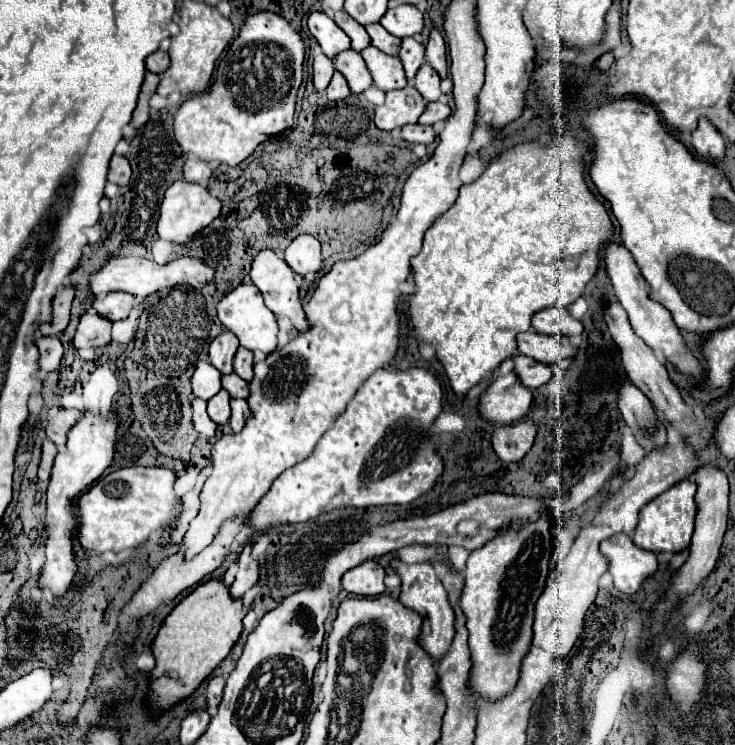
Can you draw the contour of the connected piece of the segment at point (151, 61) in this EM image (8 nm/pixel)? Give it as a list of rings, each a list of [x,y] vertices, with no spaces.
[[[157,50],[157,52],[153,52],[149,58],[147,58],[147,70],[149,72],[155,72],[155,74],[163,74],[167,68],[169,68],[169,62],[171,62],[171,58],[169,58],[169,52],[163,52],[163,50]]]

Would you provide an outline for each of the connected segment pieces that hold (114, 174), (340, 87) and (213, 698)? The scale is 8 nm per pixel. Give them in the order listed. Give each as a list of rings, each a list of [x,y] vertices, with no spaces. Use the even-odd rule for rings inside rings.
[[[113,156],[111,164],[109,164],[109,176],[107,180],[117,184],[117,186],[127,186],[131,178],[131,166],[127,162],[127,158],[123,156]]]
[[[339,72],[333,74],[333,80],[331,80],[331,84],[327,86],[325,92],[327,92],[329,100],[343,100],[343,98],[347,98],[351,94],[349,84],[345,82],[345,76],[341,76]]]
[[[213,676],[207,684],[207,712],[213,716],[219,702],[221,702],[221,694],[223,694],[223,686],[225,686],[225,680],[221,676]]]

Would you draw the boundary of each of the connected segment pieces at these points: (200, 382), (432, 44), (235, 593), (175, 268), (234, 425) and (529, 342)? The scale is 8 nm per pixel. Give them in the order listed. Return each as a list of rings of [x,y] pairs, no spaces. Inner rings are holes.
[[[199,362],[193,376],[191,376],[191,390],[195,398],[209,400],[221,390],[221,374],[213,370],[209,362]]]
[[[433,26],[431,32],[429,32],[425,60],[439,72],[441,78],[447,76],[447,48],[445,48],[445,40],[443,40],[437,26]]]
[[[249,544],[243,548],[239,556],[239,570],[233,586],[229,588],[231,598],[243,598],[243,594],[255,586],[257,578],[259,578],[259,562],[251,560],[251,544]]]
[[[181,256],[173,262],[167,264],[157,264],[153,260],[145,260],[145,258],[111,258],[97,274],[91,276],[89,280],[89,288],[91,294],[101,296],[113,290],[121,290],[121,292],[129,292],[137,298],[145,298],[151,296],[159,290],[165,288],[175,288],[175,286],[191,286],[191,288],[203,288],[205,284],[209,284],[215,276],[215,268],[211,268],[209,264],[205,264],[201,258],[195,256]]]
[[[231,398],[230,407],[231,418],[229,418],[229,426],[231,426],[233,432],[239,432],[245,426],[245,420],[249,416],[249,406],[247,406],[245,399]]]
[[[533,330],[517,334],[517,350],[535,362],[545,364],[555,364],[557,360],[571,358],[577,352],[567,336],[541,336]]]

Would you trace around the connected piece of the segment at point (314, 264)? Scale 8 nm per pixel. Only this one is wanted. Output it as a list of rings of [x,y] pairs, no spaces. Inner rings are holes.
[[[299,234],[285,248],[285,262],[301,276],[321,270],[321,242],[313,234]]]

